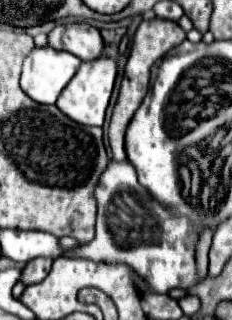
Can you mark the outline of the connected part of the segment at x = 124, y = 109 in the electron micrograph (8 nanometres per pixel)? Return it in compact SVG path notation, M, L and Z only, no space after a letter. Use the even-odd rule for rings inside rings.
M142 20L142 24L138 26L134 40L132 40L132 48L130 48L130 56L128 56L128 64L124 70L124 78L122 78L122 86L120 86L120 96L118 102L114 106L112 112L112 120L110 120L110 148L112 148L112 160L122 162L126 160L126 150L124 150L124 134L126 128L134 116L134 112L138 110L138 106L142 104L146 92L148 92L148 84L150 84L150 70L154 66L154 62L158 58L162 58L168 50L172 50L174 46L182 44L186 40L186 32L172 20Z

